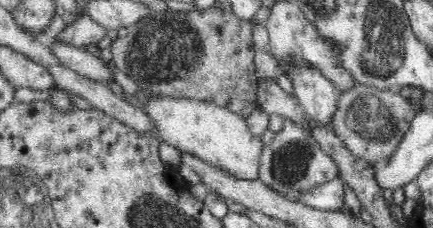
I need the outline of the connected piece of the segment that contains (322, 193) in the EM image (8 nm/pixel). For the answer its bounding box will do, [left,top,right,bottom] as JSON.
[299,178,344,211]

